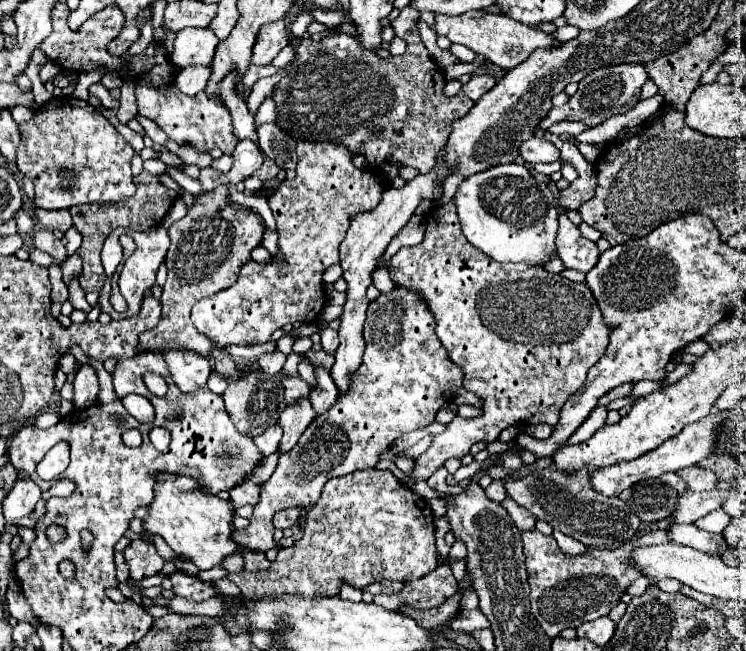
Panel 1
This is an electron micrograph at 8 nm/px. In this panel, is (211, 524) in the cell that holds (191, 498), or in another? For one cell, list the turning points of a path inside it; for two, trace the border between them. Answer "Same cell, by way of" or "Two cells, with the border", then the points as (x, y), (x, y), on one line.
Same cell, by way of (205, 523)

